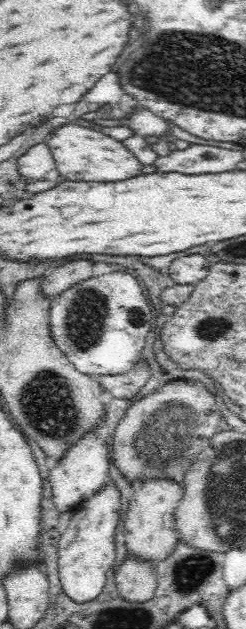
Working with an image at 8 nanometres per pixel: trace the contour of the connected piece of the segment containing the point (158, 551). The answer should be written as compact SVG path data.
M151 480L139 483L127 498L123 510L123 546L129 556L142 560L162 559L173 552L178 534L172 526L173 510L182 495L182 486L178 480Z

